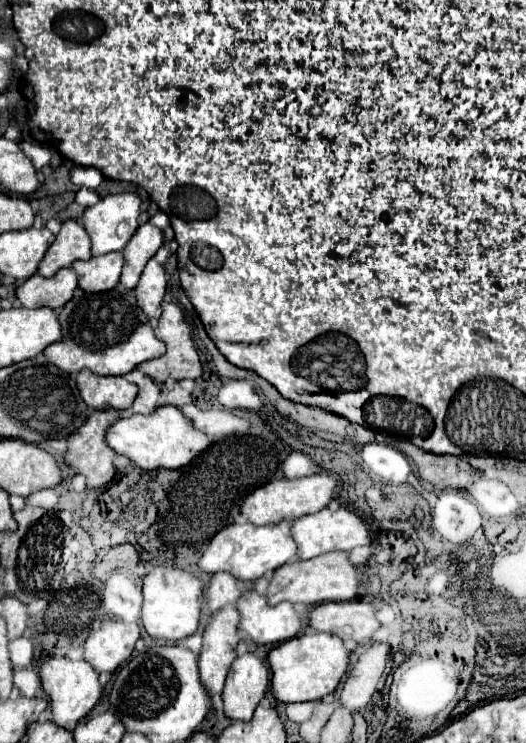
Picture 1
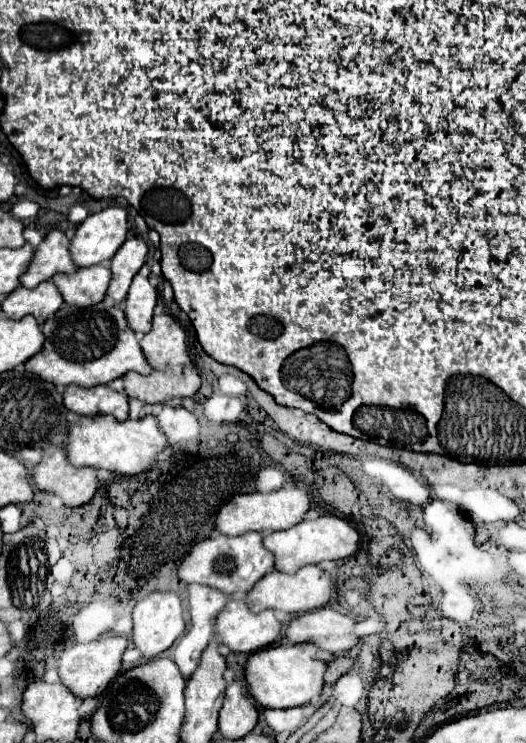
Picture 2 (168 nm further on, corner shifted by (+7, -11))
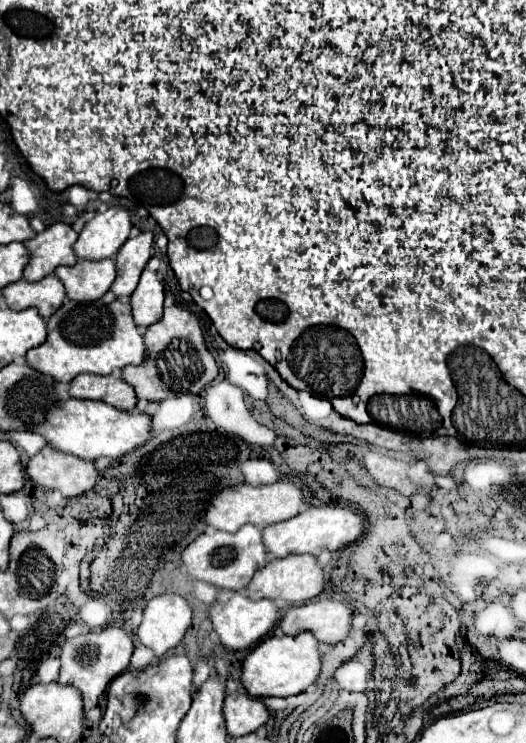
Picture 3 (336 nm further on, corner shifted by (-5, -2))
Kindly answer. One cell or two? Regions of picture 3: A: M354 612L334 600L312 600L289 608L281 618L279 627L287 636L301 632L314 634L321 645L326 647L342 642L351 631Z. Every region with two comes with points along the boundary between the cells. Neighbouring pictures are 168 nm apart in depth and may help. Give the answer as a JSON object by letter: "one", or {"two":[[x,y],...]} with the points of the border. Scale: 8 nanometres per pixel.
{"A":"one"}

